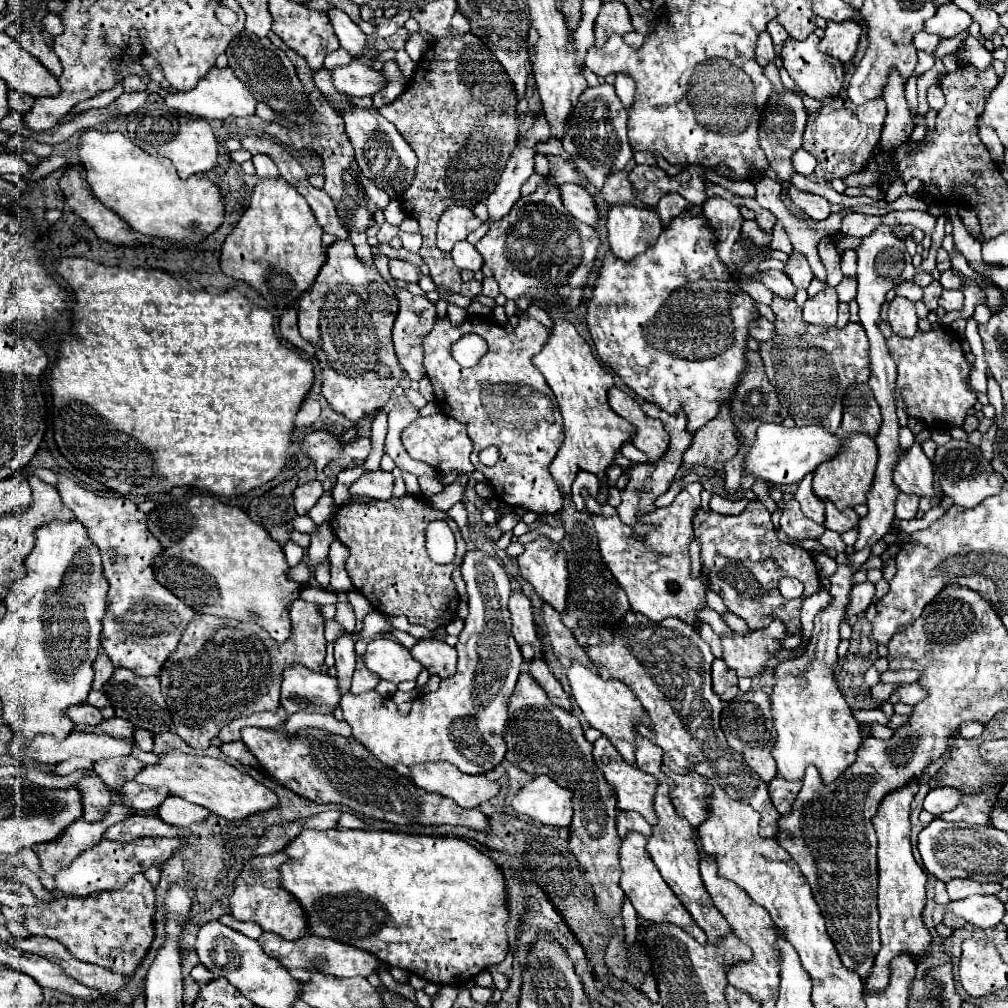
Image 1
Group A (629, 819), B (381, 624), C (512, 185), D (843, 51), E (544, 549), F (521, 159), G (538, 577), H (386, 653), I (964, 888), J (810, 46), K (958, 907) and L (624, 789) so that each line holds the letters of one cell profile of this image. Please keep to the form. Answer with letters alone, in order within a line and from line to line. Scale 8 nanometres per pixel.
A
B
C F
D
E G
H
I
J
K
L

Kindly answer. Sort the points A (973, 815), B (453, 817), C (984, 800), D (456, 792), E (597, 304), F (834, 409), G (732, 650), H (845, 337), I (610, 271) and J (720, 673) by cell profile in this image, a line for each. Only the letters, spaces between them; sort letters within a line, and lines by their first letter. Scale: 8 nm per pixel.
A C
B
D
E I
F H
G
J

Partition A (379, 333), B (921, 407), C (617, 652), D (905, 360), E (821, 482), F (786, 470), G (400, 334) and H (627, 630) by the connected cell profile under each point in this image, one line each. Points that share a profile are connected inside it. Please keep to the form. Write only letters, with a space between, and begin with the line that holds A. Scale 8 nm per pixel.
A
B D
C H
E
F
G

